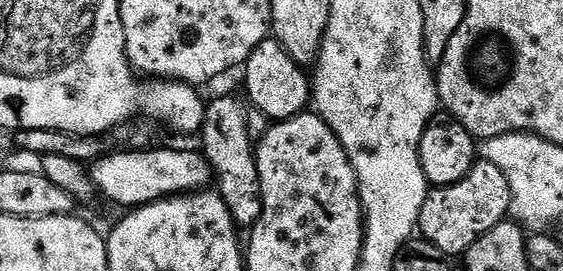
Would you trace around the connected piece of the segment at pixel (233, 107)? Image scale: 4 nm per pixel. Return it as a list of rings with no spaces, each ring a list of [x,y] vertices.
[[[215,99],[203,109],[203,124],[197,132],[201,154],[211,166],[214,178],[219,179],[217,193],[225,201],[225,209],[239,229],[250,229],[261,215],[259,174],[255,164],[253,143],[249,141],[243,111],[235,99]]]

